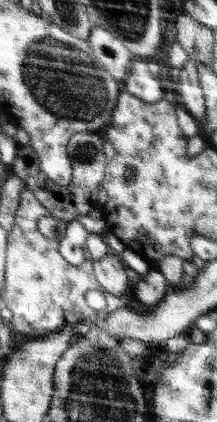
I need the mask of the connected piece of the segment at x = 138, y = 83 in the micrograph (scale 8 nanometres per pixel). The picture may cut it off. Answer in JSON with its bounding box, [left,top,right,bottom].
[123,58,165,103]

